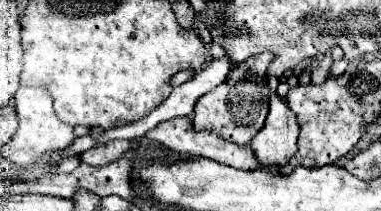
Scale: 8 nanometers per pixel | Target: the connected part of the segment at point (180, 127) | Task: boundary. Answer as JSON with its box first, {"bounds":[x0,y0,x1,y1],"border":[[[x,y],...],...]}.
{"bounds":[149,122,265,170],"border":[[[161,122],[157,128],[153,128],[153,130],[149,132],[149,138],[151,138],[151,140],[157,140],[157,142],[161,142],[161,144],[165,144],[165,146],[169,146],[169,150],[173,150],[173,152],[183,156],[215,158],[215,160],[219,160],[219,162],[227,162],[229,166],[235,166],[235,168],[241,168],[241,170],[265,168],[265,166],[257,160],[253,148],[251,148],[249,144],[239,146],[239,144],[233,144],[233,142],[229,142],[229,140],[225,140],[225,138],[213,134],[213,132],[207,132],[207,130],[199,130],[199,132],[197,132],[191,122]]]}

